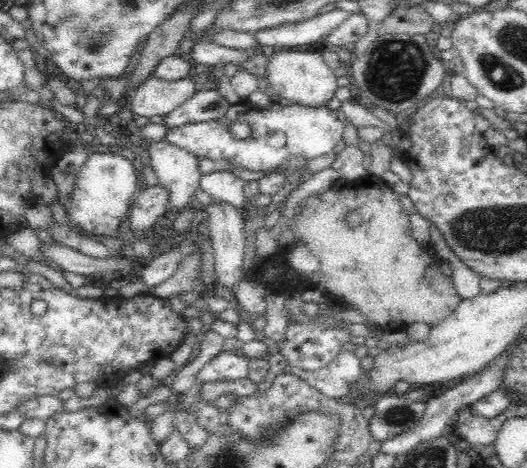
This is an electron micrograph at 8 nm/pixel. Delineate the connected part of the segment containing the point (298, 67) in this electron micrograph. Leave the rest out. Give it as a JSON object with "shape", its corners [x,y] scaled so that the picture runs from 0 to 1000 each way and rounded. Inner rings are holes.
{"shape":[[[526,105],[503,145],[503,165],[514,182],[522,203],[554,212],[558,220],[571,220],[581,229],[611,229],[622,212],[634,207],[641,190],[638,169],[643,154],[630,152],[613,130],[613,118],[592,109],[552,109]]]}

